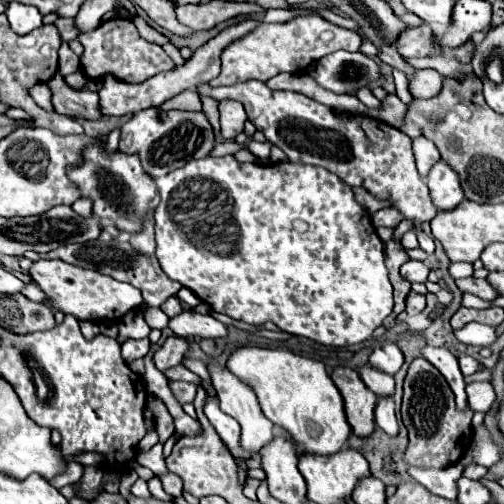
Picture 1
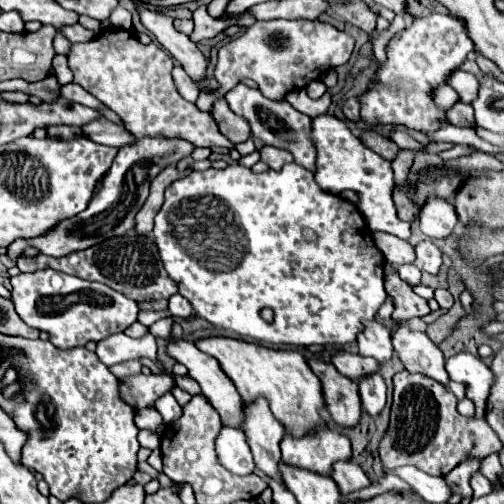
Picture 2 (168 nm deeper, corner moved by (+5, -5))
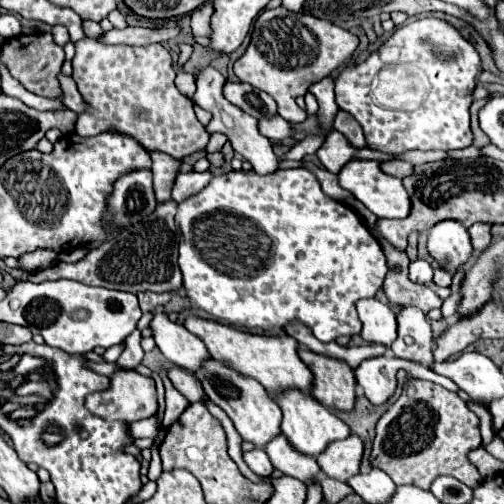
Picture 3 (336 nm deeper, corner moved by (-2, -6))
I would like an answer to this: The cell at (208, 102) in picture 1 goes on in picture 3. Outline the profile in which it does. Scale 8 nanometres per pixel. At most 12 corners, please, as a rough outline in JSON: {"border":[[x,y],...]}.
{"border":[[183,70],[177,72],[175,84],[181,94],[193,98],[195,78]]}

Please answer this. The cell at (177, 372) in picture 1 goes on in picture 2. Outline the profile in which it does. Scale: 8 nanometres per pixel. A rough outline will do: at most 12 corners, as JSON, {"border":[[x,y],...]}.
{"border":[[134,375],[120,381],[134,409],[154,405],[174,387],[170,375]]}

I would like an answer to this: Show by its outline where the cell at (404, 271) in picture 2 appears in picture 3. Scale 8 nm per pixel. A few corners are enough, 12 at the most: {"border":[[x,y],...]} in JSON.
{"border":[[425,260],[409,264],[409,278],[417,284],[433,282],[433,268]]}

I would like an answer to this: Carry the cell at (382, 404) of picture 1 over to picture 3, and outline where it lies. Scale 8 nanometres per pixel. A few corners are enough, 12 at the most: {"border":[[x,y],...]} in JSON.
{"border":[[395,356],[363,360],[353,372],[371,404],[395,392],[403,360]]}

